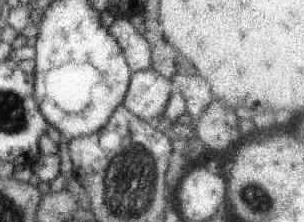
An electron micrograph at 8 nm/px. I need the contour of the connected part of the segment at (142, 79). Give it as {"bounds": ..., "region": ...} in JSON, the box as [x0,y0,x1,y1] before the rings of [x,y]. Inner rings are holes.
{"bounds":[122,68,173,122],"region":[[[152,68],[131,74],[130,83],[122,104],[137,118],[155,122],[173,93],[173,84]]]}

